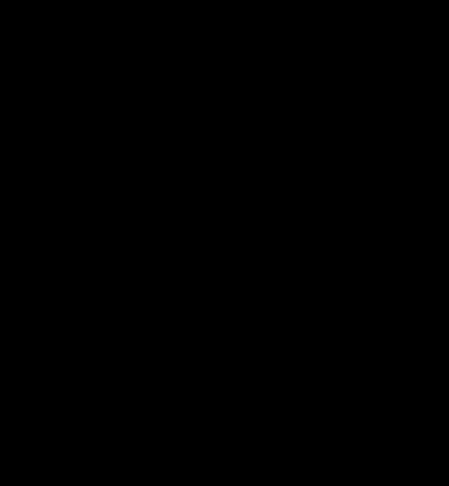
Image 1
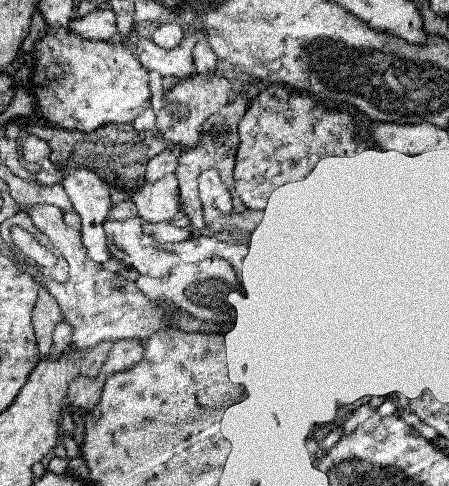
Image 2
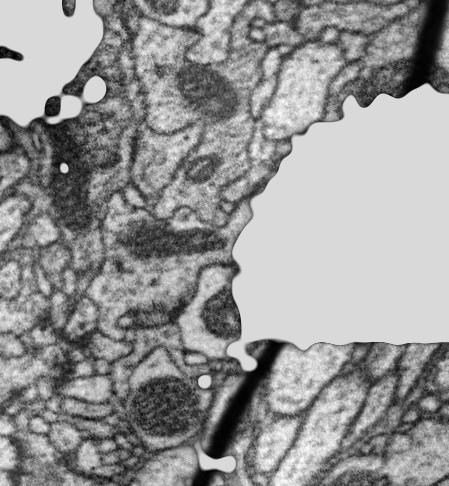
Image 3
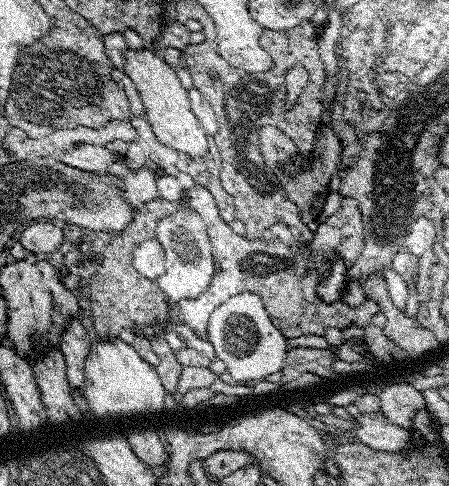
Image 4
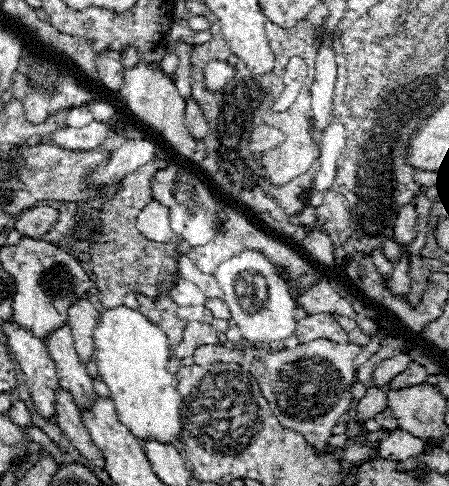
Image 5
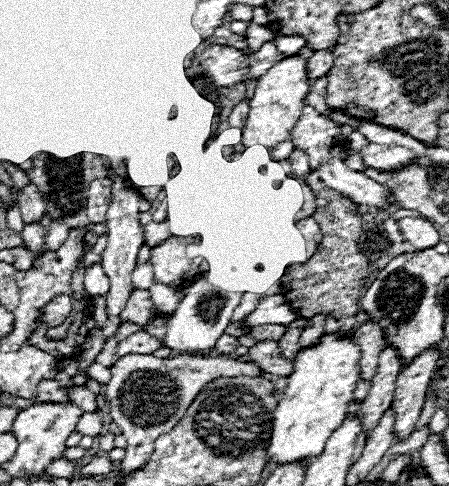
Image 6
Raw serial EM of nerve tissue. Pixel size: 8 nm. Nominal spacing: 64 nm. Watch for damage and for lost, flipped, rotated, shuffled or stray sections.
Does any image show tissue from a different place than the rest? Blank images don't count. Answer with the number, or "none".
2

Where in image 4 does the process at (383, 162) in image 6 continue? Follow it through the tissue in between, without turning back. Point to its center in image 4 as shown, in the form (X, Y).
(88, 158)

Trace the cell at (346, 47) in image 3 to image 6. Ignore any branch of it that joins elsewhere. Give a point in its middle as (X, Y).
(318, 67)

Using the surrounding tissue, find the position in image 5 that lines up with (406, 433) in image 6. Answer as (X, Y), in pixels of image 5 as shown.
(49, 424)

